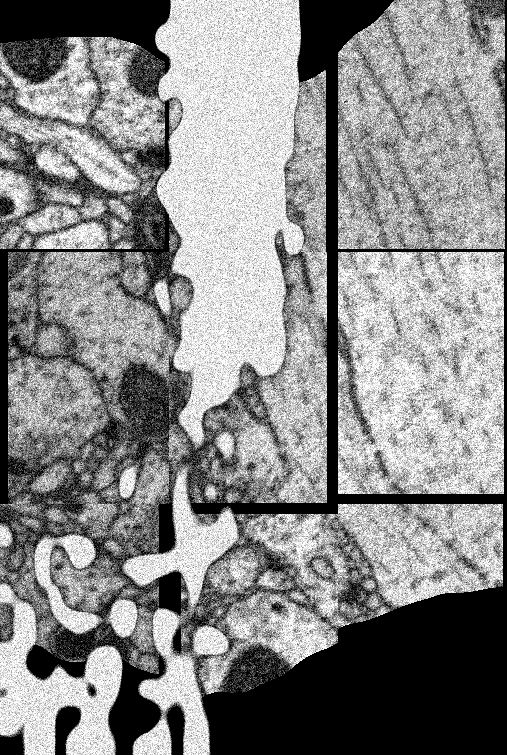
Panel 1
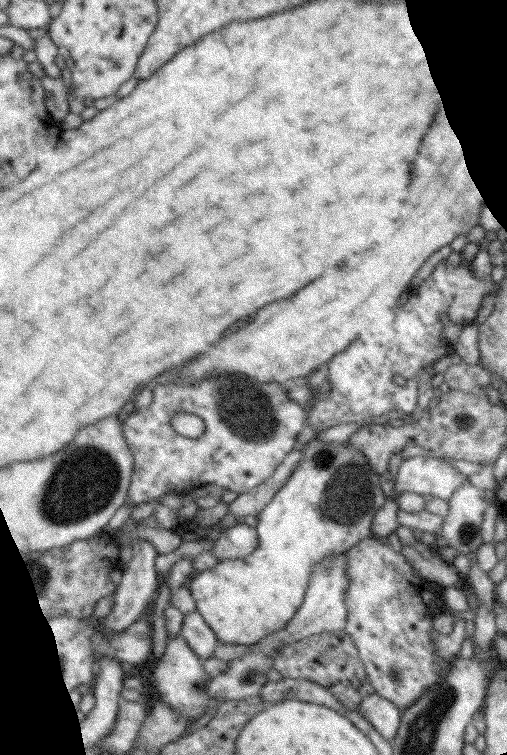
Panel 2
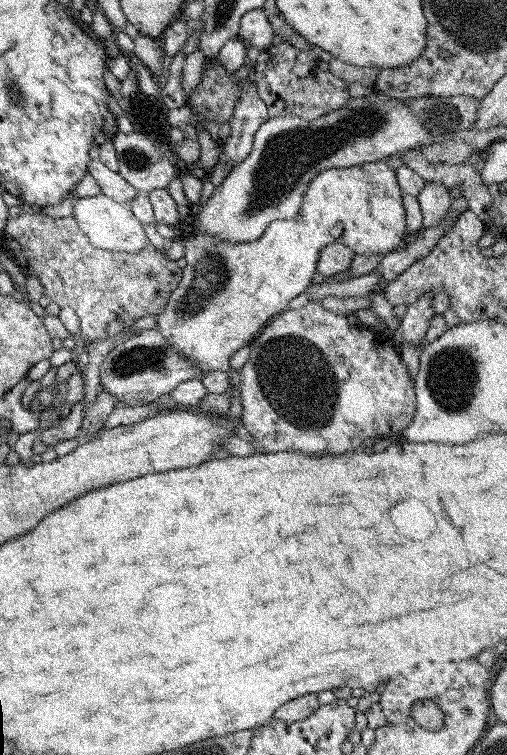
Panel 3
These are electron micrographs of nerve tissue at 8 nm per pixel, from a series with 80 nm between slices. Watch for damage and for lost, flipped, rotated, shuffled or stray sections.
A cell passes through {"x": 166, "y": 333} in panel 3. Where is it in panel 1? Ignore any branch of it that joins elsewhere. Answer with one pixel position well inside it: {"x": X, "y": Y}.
{"x": 143, "y": 375}

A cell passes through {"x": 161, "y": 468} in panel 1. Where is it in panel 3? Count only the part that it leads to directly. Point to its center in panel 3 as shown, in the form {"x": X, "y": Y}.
{"x": 108, "y": 225}

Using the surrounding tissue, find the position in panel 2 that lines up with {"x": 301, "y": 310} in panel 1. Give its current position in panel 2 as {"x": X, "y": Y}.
{"x": 210, "y": 364}

